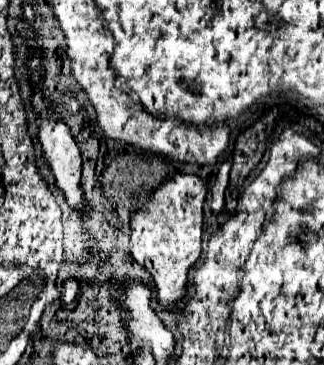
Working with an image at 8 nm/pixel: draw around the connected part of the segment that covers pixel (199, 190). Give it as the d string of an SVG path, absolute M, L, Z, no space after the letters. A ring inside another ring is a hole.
M176 174L130 216L130 252L152 274L162 306L172 306L184 296L188 270L202 252L202 206L206 194L208 184L202 178Z

